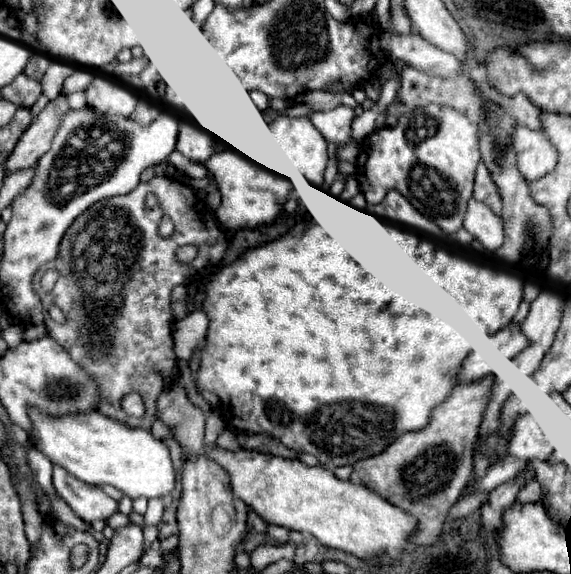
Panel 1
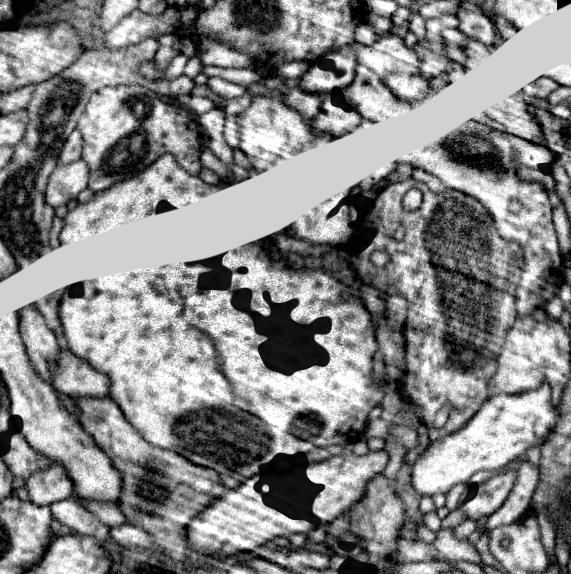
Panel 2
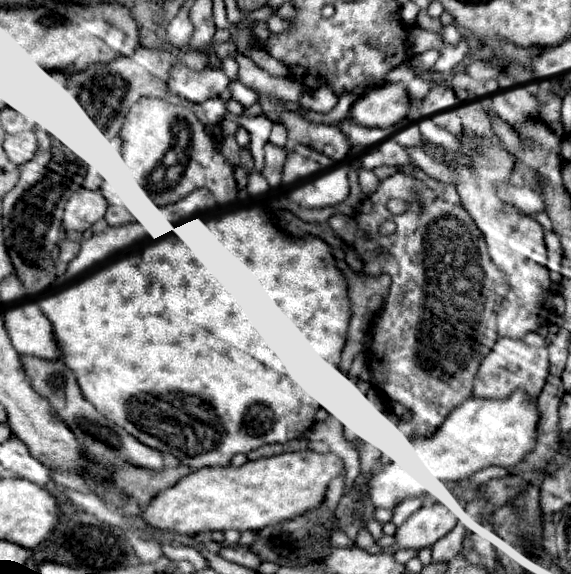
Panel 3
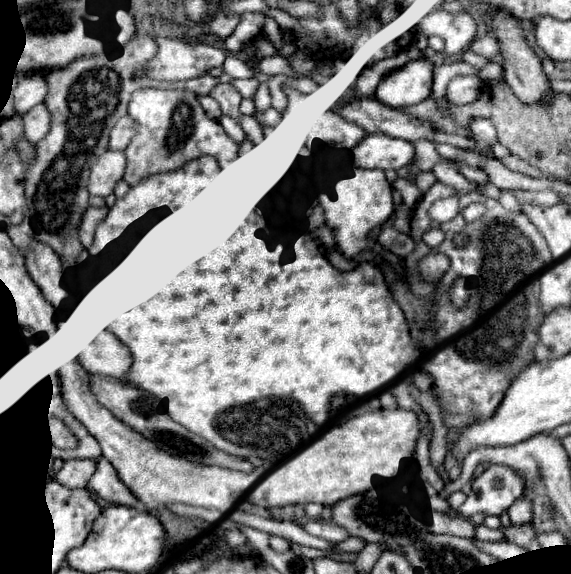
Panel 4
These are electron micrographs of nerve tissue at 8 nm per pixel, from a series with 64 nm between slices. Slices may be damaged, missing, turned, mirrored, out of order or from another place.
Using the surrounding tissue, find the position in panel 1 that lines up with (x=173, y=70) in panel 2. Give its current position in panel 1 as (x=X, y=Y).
(x=382, y=94)

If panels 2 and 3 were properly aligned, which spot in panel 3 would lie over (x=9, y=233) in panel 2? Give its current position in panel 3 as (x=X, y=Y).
(x=20, y=252)

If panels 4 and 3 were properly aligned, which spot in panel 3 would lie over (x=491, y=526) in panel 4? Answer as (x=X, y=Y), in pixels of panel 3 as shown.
(x=409, y=570)

